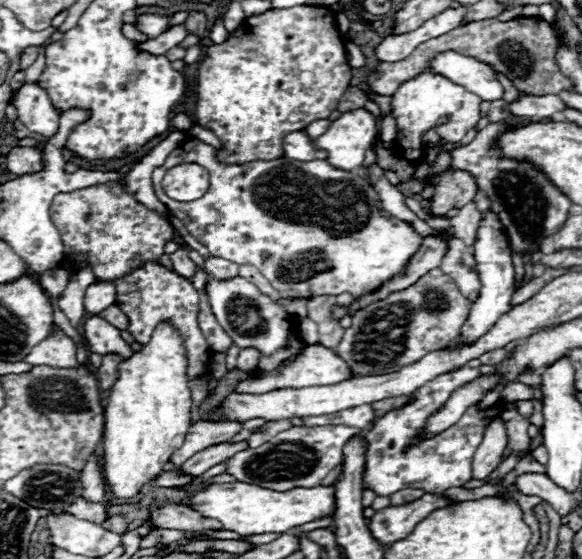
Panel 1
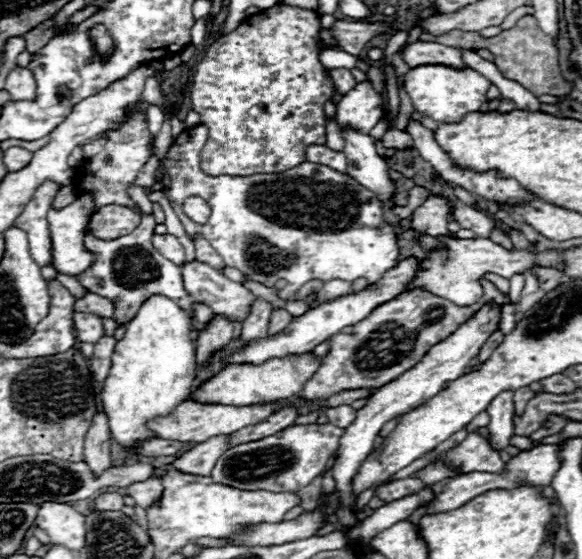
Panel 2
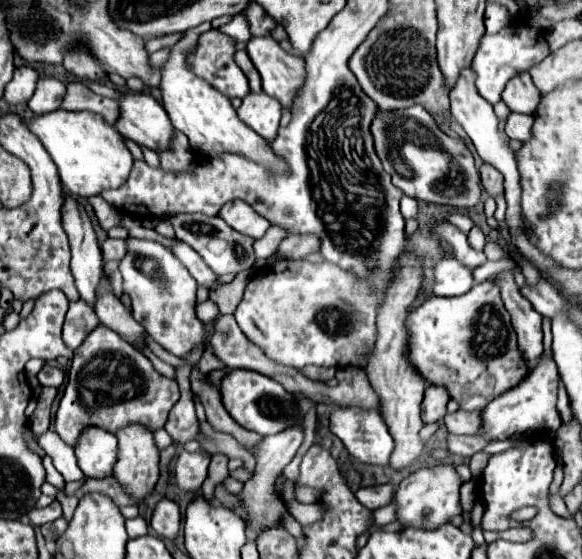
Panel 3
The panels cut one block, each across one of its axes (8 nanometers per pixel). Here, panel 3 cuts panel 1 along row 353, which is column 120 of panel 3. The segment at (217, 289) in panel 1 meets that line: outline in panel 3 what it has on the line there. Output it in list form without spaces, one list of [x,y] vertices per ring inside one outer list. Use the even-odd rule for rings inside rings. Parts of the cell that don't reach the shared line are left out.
[[[126,238],[126,256],[120,260],[120,274],[124,278],[124,292],[132,300],[132,316],[144,326],[144,332],[164,346],[174,356],[188,354],[194,346],[204,342],[204,326],[196,318],[196,282],[190,272],[172,256],[160,242]]]

